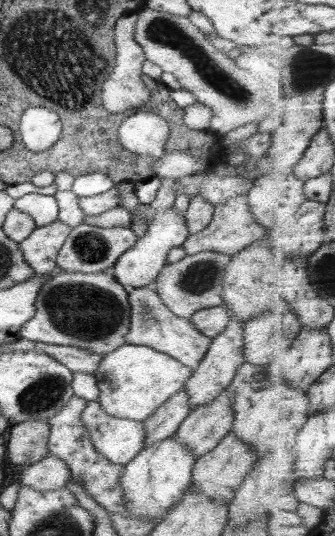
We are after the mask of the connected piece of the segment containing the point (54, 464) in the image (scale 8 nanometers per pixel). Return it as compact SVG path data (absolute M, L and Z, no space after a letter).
M48 454L46 458L25 467L19 483L27 484L27 487L43 493L66 487L69 478L72 475L67 464Z

